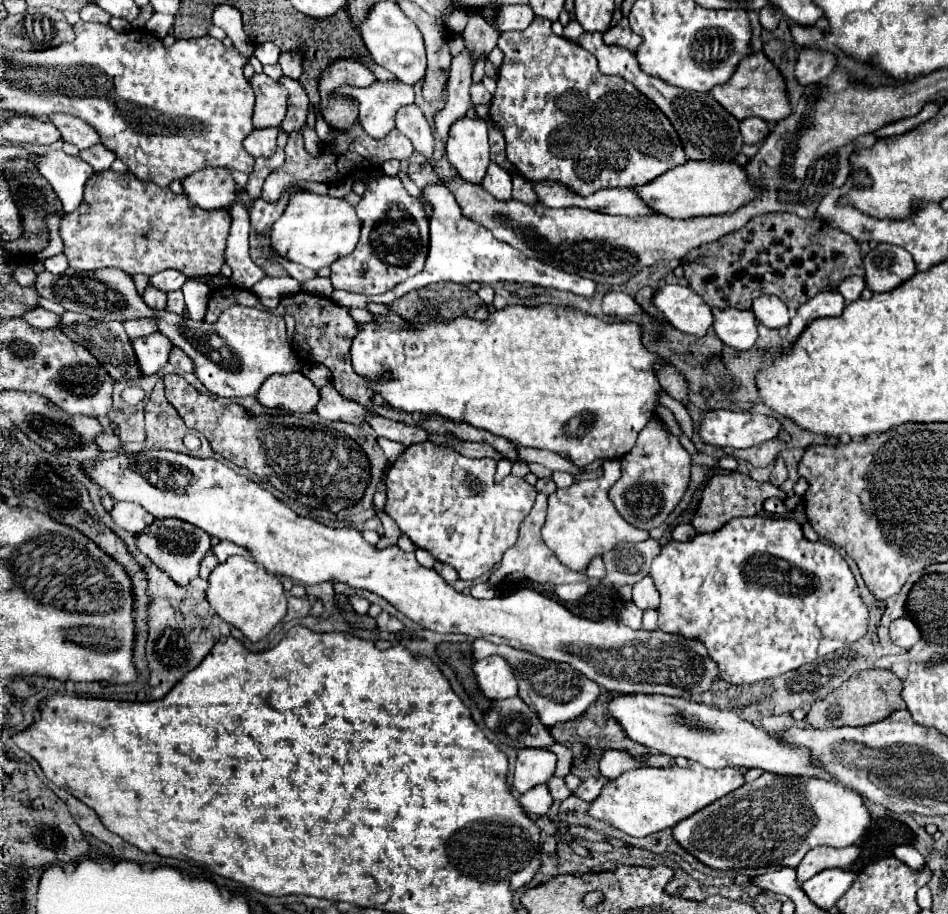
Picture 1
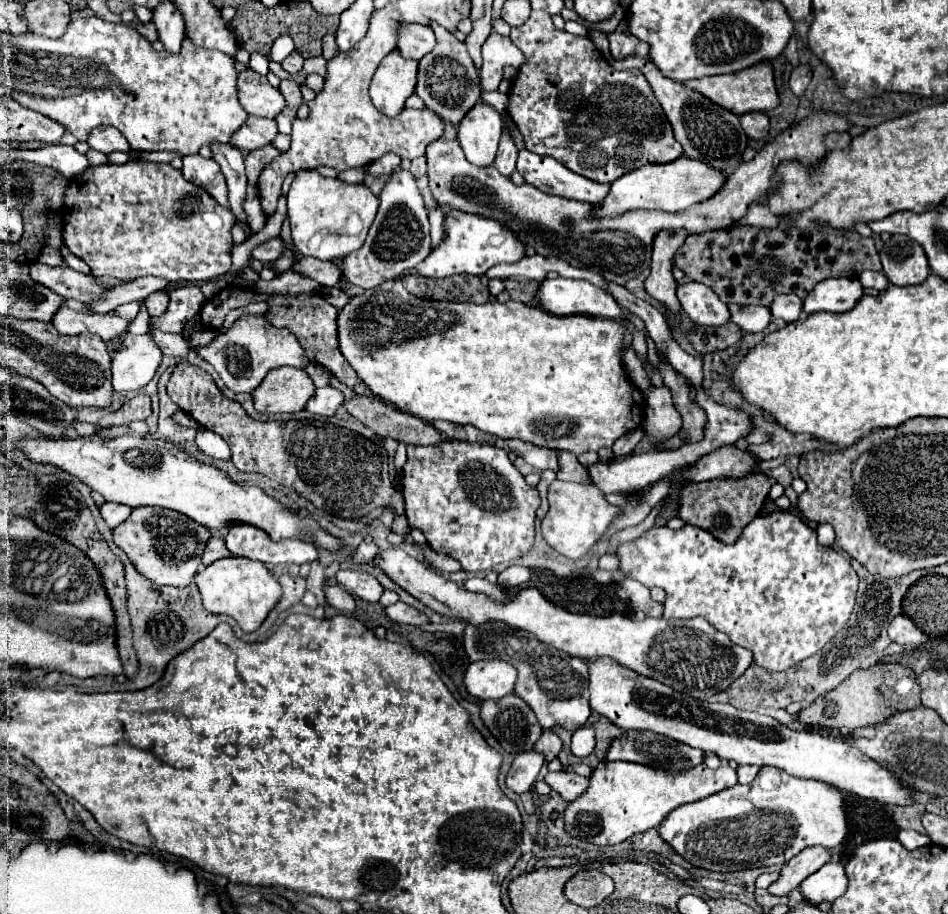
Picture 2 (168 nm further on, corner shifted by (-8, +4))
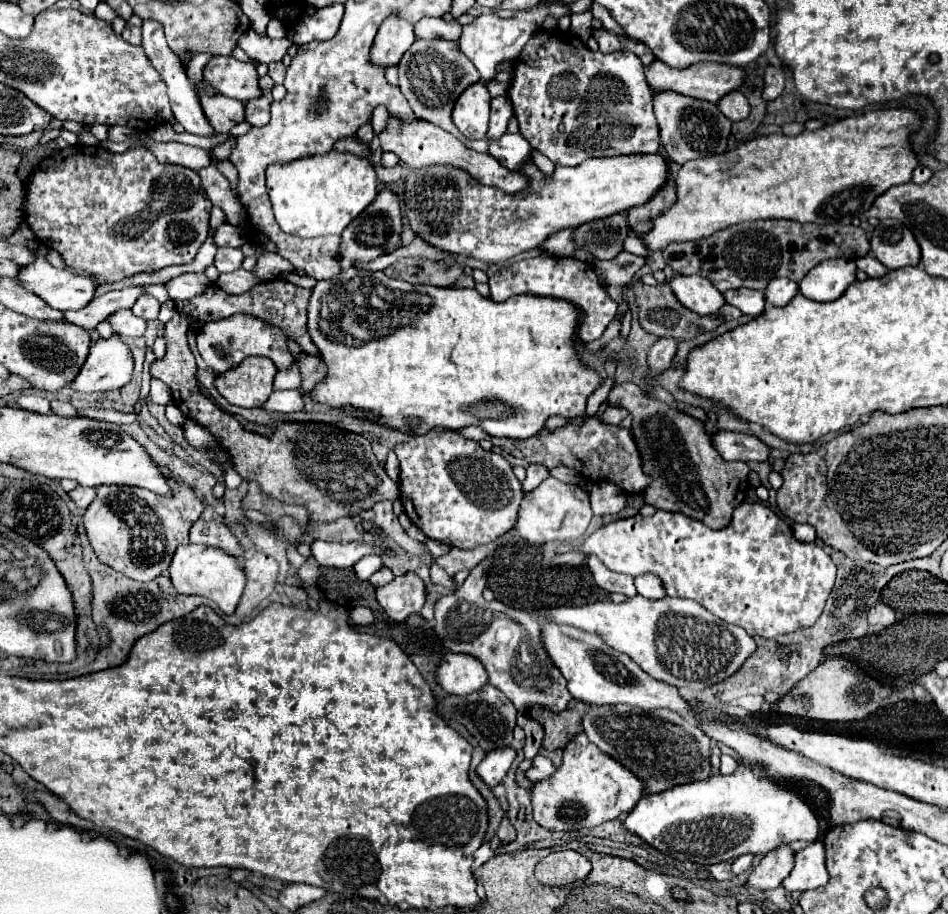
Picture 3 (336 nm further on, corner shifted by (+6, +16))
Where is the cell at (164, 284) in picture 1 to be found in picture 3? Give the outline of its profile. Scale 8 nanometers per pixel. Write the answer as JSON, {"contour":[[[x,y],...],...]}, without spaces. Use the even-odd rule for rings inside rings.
{"contour":[[[39,243],[41,247],[41,252],[38,258],[32,262],[32,264],[26,264],[20,268],[18,276],[14,276],[20,286],[36,296],[40,296],[46,304],[50,304],[52,308],[56,310],[78,310],[78,308],[84,308],[92,296],[94,296],[94,282],[90,276],[86,274],[72,274],[72,270],[58,270],[54,266],[50,266],[46,262],[45,249],[48,248],[46,244]]]}

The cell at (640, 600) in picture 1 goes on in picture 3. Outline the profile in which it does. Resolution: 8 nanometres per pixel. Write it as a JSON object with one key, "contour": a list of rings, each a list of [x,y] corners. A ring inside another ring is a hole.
{"contour":[[[650,572],[636,576],[634,582],[636,582],[638,594],[642,594],[644,598],[664,598],[666,596],[666,590],[662,588],[662,582]]]}

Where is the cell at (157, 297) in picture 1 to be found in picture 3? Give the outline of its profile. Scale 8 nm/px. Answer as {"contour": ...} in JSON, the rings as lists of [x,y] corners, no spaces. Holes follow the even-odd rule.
{"contour":[[[150,294],[138,298],[138,302],[132,306],[132,312],[138,318],[144,318],[144,320],[156,320],[158,318],[158,310],[160,310],[160,302]]]}

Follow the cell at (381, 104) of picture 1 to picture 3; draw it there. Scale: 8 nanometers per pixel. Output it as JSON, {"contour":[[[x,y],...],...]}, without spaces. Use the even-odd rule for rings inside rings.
{"contour":[[[388,16],[374,40],[370,58],[382,68],[394,66],[400,62],[402,54],[414,44],[414,26],[402,16]]]}

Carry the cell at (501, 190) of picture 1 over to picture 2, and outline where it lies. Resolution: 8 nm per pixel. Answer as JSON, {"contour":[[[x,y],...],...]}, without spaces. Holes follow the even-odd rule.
{"contour":[[[504,130],[502,140],[500,140],[500,148],[498,148],[498,154],[496,154],[496,160],[494,160],[496,170],[500,174],[504,174],[504,178],[510,178],[512,172],[516,172],[516,156],[518,156],[518,150],[516,150],[512,138]]]}

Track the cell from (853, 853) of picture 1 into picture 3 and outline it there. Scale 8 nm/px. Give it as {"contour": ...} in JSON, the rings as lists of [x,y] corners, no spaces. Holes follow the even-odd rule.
{"contour":[[[778,846],[774,852],[768,852],[762,862],[750,872],[746,884],[756,890],[772,890],[782,884],[788,872],[794,866],[794,850],[790,846]]]}

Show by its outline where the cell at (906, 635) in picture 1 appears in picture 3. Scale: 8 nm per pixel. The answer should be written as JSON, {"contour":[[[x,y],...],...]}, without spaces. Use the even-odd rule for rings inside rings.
{"contour":[[[876,602],[870,610],[868,610],[868,624],[882,630],[890,624],[894,624],[896,616],[894,616],[894,610],[890,606],[886,606],[884,602]]]}

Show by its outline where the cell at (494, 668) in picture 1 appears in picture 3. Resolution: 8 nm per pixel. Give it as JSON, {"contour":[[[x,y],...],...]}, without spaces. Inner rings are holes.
{"contour":[[[448,652],[436,670],[436,682],[448,694],[466,696],[482,688],[488,682],[488,674],[474,656]]]}

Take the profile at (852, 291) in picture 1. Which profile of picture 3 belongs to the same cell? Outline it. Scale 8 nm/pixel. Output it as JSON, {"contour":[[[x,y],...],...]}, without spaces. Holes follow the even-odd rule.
{"contour":[[[868,254],[868,256],[860,258],[860,260],[856,260],[856,264],[858,264],[858,270],[864,270],[870,278],[882,278],[882,276],[888,274],[886,266],[880,264],[872,254]]]}

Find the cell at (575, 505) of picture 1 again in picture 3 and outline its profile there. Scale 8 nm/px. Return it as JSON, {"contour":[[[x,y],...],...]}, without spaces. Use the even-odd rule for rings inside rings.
{"contour":[[[550,476],[538,488],[524,494],[512,532],[516,530],[516,534],[530,544],[574,542],[584,534],[584,530],[590,524],[590,518],[592,518],[592,510],[590,510],[588,492],[582,490],[580,486],[566,484]]]}

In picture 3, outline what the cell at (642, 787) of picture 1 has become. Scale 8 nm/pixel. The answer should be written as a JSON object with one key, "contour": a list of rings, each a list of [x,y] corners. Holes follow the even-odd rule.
{"contour":[[[584,732],[562,748],[562,764],[554,770],[554,776],[534,782],[530,788],[534,820],[546,830],[592,828],[606,820],[622,818],[644,794],[644,784],[596,744],[590,744]]]}

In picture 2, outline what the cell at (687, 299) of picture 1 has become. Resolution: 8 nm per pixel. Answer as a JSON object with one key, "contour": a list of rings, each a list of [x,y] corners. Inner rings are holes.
{"contour":[[[688,282],[678,286],[678,300],[682,310],[694,324],[700,326],[722,326],[730,320],[728,306],[718,298],[718,294],[698,282]]]}

